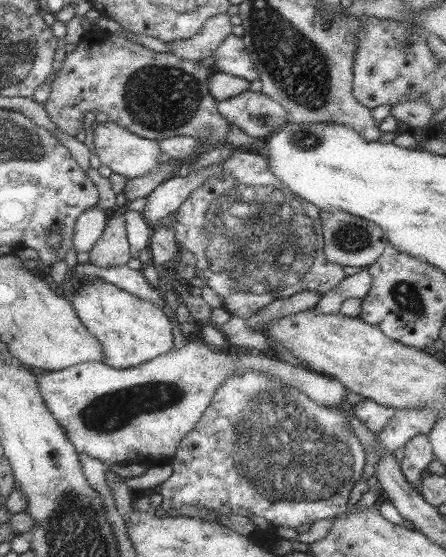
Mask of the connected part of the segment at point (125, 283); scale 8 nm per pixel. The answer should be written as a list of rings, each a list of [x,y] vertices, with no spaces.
[[[84,263],[77,264],[74,267],[74,271],[82,281],[97,279],[112,283],[115,287],[119,287],[139,299],[153,303],[155,307],[160,307],[160,309],[167,308],[167,305],[164,303],[162,291],[148,284],[147,280],[143,278],[141,271],[133,271],[126,264],[109,268],[99,268],[96,265]]]

